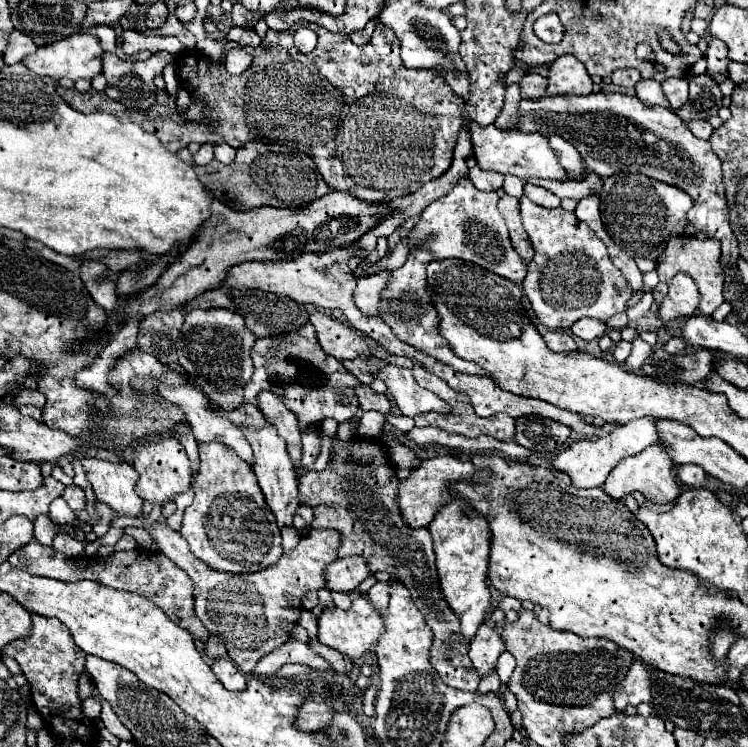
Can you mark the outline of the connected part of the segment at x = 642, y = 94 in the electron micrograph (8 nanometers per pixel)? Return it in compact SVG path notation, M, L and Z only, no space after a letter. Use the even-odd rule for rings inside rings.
M642 79L636 85L636 97L644 103L644 105L660 105L660 107L670 107L668 99L662 93L662 85L654 79Z

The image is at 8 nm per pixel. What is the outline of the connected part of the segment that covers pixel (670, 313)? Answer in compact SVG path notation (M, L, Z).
M678 273L670 283L668 283L668 295L662 299L658 307L658 317L664 323L670 323L680 317L694 315L698 311L700 303L700 293L696 283L692 281L690 275Z

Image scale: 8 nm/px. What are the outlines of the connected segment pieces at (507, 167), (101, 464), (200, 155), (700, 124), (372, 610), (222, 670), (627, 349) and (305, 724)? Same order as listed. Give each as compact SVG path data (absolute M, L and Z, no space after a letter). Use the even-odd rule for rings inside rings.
M470 123L470 137L472 137L472 145L474 145L474 157L478 161L478 165L486 171L496 171L502 175L514 175L520 179L526 177L540 177L540 179L552 179L552 181L570 181L570 179L586 179L588 177L588 169L582 169L582 177L574 177L572 173L568 173L560 161L556 151L550 149L548 145L548 137L544 135L528 135L522 131L502 131L494 125L488 127L480 127L478 123Z
M84 459L82 467L94 487L96 499L108 505L120 517L140 517L142 499L136 495L134 485L138 473L128 463L108 463L100 459Z
M202 145L196 153L194 153L194 163L196 165L208 165L214 159L214 147L212 145Z
M694 119L692 123L688 123L688 127L690 127L690 131L692 131L696 137L706 139L706 141L710 141L712 131L714 131L714 127L712 127L708 121L702 121L702 119Z
M376 583L368 593L358 595L352 601L352 607L348 611L342 611L338 607L324 609L318 619L318 637L324 645L340 651L342 655L350 659L360 659L370 647L378 641L378 637L384 633L382 617L378 615L378 609L384 609L390 599L390 583Z
M214 659L212 671L228 691L238 693L246 689L246 677L238 671L238 667L230 659Z
M621 340L619 344L616 346L615 351L613 353L614 359L618 365L622 365L628 356L631 353L632 344L631 342Z
M304 701L300 705L300 711L298 711L298 719L296 719L296 725L302 729L302 731L314 731L316 727L324 727L328 725L328 719L332 717L332 705L328 703L316 703L316 701Z

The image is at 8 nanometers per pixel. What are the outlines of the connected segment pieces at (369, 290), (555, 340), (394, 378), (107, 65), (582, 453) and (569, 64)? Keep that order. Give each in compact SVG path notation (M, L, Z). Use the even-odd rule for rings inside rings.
M380 271L370 277L360 277L354 289L354 303L362 311L364 317L372 317L378 311L380 291L388 285L388 271Z
M548 331L544 335L544 343L548 345L550 351L562 353L562 351L576 351L576 343L574 337L568 331Z
M386 363L382 367L382 371L376 373L376 377L386 383L386 387L390 389L390 395L402 415L414 417L418 413L428 413L428 411L448 415L452 411L448 407L448 403L444 403L438 395L422 389L414 381L410 369L400 369L392 363Z
M106 51L106 53L102 55L102 73L104 73L104 77L108 79L106 95L108 95L110 99L114 99L114 101L124 103L124 105L130 107L130 109L136 109L136 111L148 109L148 107L154 103L154 99L156 99L154 77L160 75L162 69L164 69L168 63L172 63L172 61L174 61L174 57L172 57L170 53L166 53L166 51L154 53L154 55L152 55L150 59L146 59L146 61L124 61L124 59L120 59L118 55Z
M642 417L642 419L636 419L632 423L616 427L606 437L574 441L574 443L568 445L568 449L564 449L562 453L556 455L556 459L552 461L552 467L566 473L572 479L572 485L578 487L578 489L602 487L602 483L606 481L610 469L614 469L616 463L620 463L624 457L640 453L642 449L646 449L648 445L654 445L658 441L658 433L656 433L654 423L656 423L654 417Z
M564 55L550 65L548 95L590 95L592 79L586 67L574 57Z

